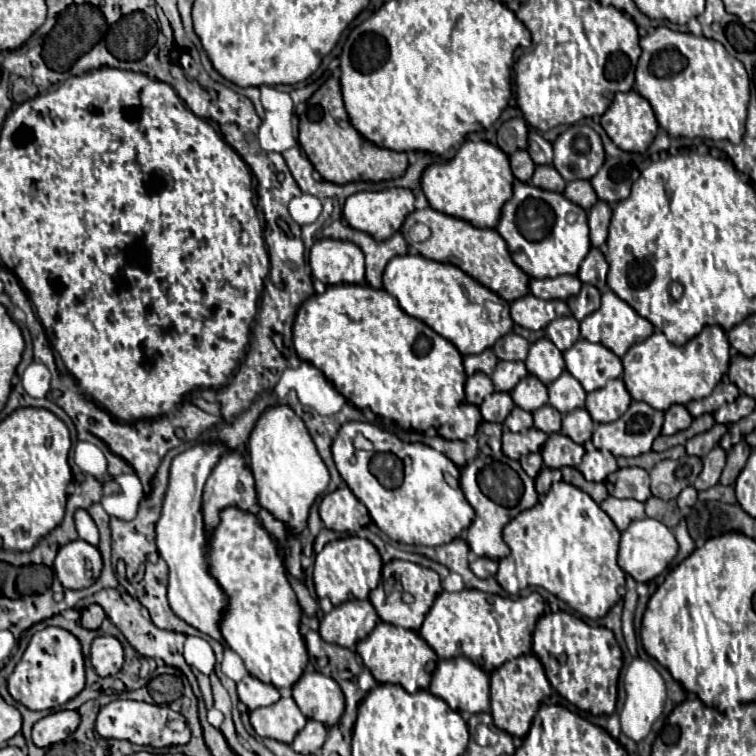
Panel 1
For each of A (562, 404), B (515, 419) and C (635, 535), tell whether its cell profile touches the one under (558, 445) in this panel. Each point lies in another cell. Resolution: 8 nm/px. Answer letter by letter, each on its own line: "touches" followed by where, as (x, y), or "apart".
A: apart
B: apart
C: apart

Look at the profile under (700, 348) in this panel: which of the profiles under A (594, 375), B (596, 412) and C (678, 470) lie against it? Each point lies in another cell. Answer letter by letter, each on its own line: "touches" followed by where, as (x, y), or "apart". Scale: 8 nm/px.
A: touches (622, 366)
B: touches (626, 388)
C: apart

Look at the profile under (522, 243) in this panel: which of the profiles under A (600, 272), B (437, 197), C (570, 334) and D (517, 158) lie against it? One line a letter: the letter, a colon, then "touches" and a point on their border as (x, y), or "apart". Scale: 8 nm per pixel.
A: touches (582, 260)
B: touches (505, 202)
C: apart
D: touches (521, 180)

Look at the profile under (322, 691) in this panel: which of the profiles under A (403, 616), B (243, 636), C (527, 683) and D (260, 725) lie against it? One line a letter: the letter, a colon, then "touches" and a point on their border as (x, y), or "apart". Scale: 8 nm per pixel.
A: apart
B: touches (297, 680)
C: apart
D: touches (297, 706)

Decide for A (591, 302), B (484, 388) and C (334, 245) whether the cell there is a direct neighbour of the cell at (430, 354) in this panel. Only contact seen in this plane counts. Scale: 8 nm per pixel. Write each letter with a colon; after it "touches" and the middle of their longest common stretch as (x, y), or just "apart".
A: apart
B: touches (464, 390)
C: touches (344, 283)

